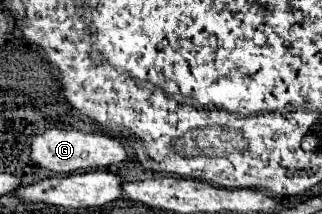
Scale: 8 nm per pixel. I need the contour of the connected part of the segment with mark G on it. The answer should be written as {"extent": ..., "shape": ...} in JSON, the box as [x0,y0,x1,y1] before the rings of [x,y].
{"extent":[30,128,126,174],"shape":[[[48,128],[42,134],[36,134],[32,138],[30,146],[30,160],[46,170],[58,172],[58,174],[72,174],[82,170],[96,170],[96,168],[108,168],[112,164],[118,164],[126,160],[126,150],[120,140],[104,136],[100,132],[76,132],[76,130],[60,130],[60,128]]]}

